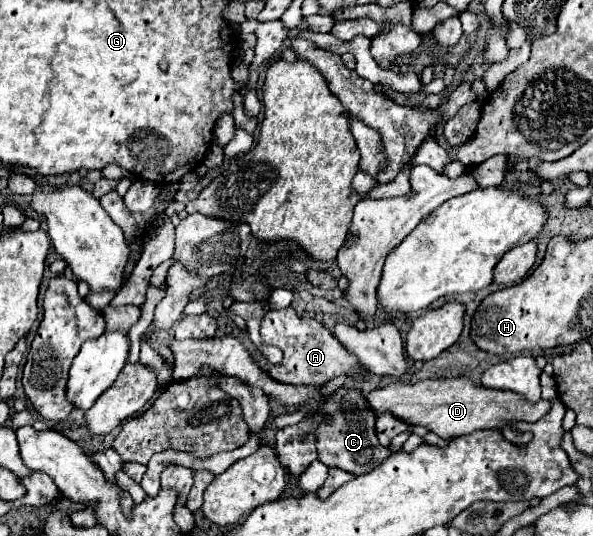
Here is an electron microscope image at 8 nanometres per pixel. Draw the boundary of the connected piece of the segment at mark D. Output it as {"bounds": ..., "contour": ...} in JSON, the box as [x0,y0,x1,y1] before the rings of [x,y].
{"bounds":[366,376,550,438],"contour":[[[466,376],[430,378],[430,380],[416,382],[416,384],[396,382],[396,384],[388,384],[384,388],[372,390],[370,394],[366,394],[366,400],[376,414],[390,412],[408,424],[426,426],[428,430],[432,430],[440,438],[464,436],[474,430],[500,428],[506,422],[514,422],[514,420],[536,422],[550,410],[548,400],[540,400],[538,404],[528,404],[514,392],[490,390],[484,386],[476,386]]]}

